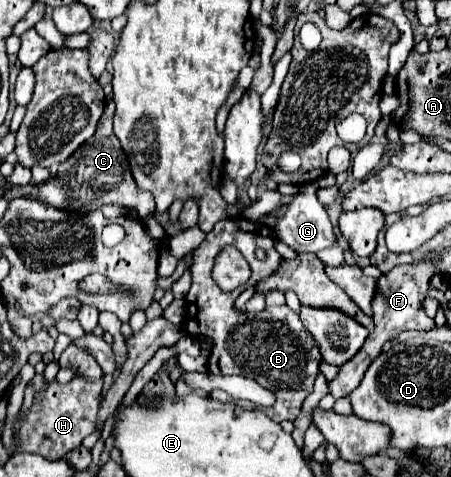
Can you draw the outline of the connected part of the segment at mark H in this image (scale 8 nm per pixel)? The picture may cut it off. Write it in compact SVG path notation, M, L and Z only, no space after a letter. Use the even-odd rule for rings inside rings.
M34 376L34 388L42 390L46 388L46 396L42 404L32 406L32 412L26 416L26 420L16 422L16 430L20 430L22 446L16 444L16 452L22 448L24 452L36 452L48 460L64 458L68 452L80 446L82 438L92 434L96 430L96 416L100 406L100 392L102 392L102 380L88 382L80 376L74 376L68 384L52 382L50 386L44 384L44 376Z

